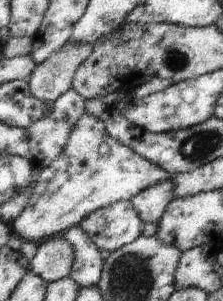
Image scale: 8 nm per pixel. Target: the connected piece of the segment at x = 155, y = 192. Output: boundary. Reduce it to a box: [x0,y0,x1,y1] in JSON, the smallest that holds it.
[130,179,173,224]

